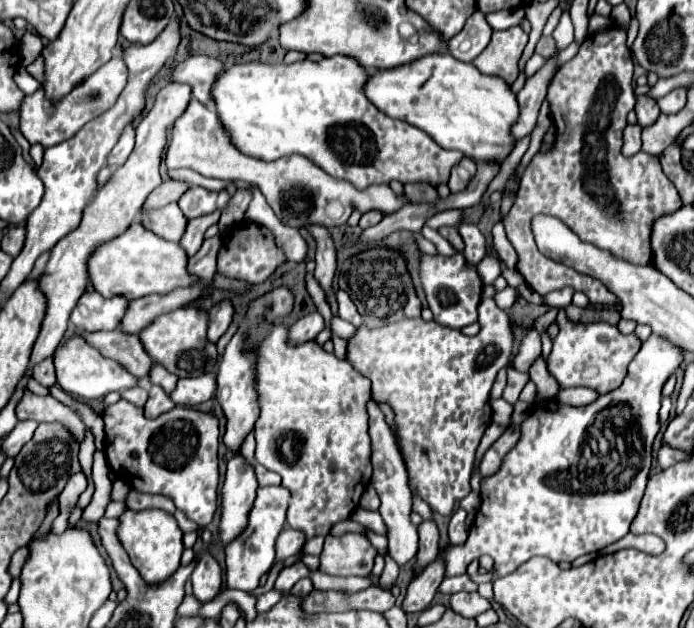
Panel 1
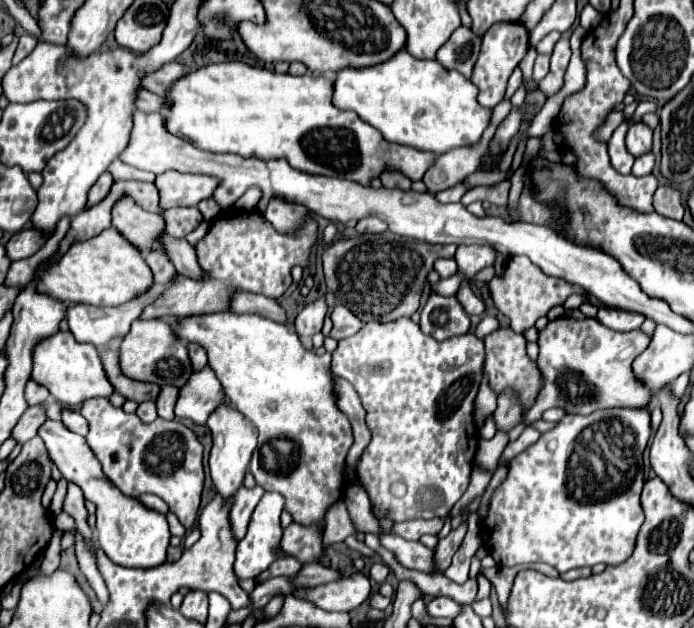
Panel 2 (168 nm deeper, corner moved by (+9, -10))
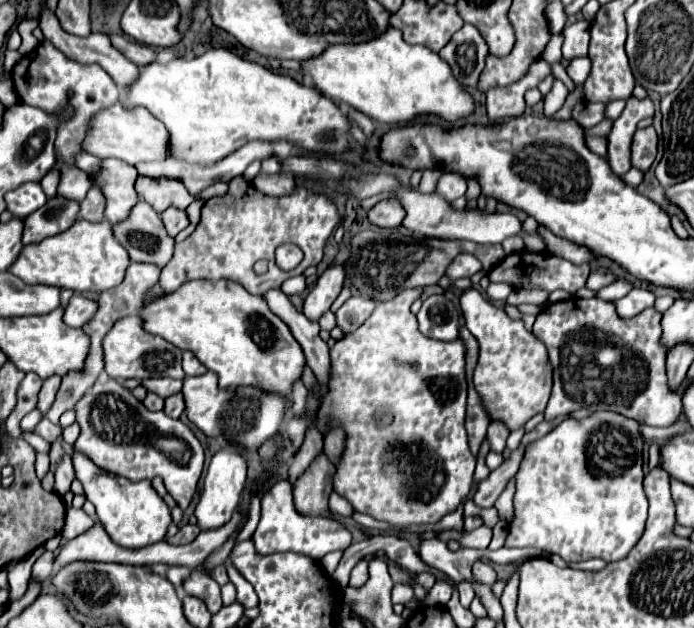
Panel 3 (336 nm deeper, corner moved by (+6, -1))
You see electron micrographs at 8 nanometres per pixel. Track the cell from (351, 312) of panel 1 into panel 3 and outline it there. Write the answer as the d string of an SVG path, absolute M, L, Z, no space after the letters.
M351 296L337 312L337 326L347 334L357 330L373 312L377 304L369 302L369 298L361 298L361 296Z

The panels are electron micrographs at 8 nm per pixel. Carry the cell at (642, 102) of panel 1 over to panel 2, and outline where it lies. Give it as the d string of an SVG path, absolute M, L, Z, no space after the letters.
M642 121L632 123L626 135L626 147L630 155L634 157L644 155L644 151L650 151L652 149L652 129L646 127Z

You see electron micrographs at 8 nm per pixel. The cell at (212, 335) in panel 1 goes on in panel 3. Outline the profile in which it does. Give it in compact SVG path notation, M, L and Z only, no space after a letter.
M189 350L183 352L183 370L187 376L201 376L207 372L207 368L197 360L197 356Z

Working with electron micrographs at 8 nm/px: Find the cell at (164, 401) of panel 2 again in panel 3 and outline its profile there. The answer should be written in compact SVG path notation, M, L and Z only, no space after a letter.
M181 392L165 398L165 408L163 408L163 412L165 412L167 416L179 418L183 410L185 410L185 404L183 404L183 394L181 394Z

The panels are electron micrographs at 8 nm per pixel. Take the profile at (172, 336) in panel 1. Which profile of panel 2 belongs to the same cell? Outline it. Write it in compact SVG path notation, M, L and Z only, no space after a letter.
M136 319L134 327L130 327L130 331L120 341L118 351L120 351L122 373L136 381L150 381L160 387L162 385L182 387L192 375L192 365L188 359L186 345L174 339L172 327L160 319Z

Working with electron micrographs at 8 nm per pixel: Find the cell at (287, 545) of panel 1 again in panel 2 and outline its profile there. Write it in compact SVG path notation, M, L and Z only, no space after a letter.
M290 523L284 529L282 547L286 553L296 557L302 565L320 563L330 567L330 559L322 551L322 529L320 527L302 527L302 523Z

